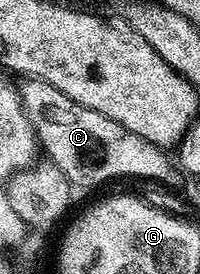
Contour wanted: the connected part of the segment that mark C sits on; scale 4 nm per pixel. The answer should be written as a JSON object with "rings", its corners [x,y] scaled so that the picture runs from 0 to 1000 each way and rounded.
{"rings":[[[145,285],[110,307],[125,310],[95,321],[105,383],[185,496],[200,551],[225,551],[220,566],[250,591],[295,606],[370,690],[485,686],[600,642],[695,642],[710,661],[780,661],[805,679],[845,679],[865,639],[895,628],[870,573],[860,584],[830,544],[595,460],[595,445],[495,416],[495,401],[455,401],[335,358],[315,328],[275,328],[275,314],[225,292]]]}

